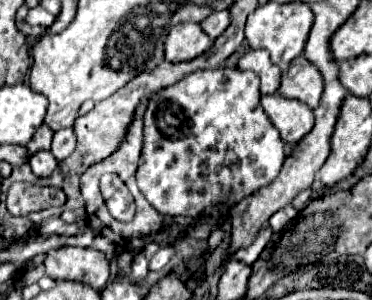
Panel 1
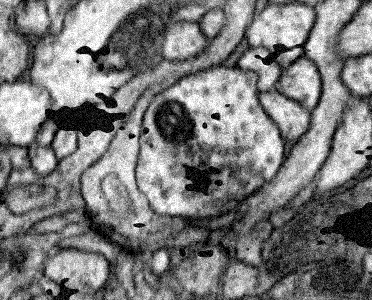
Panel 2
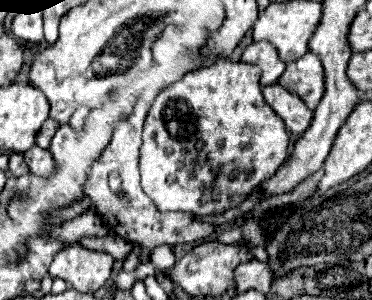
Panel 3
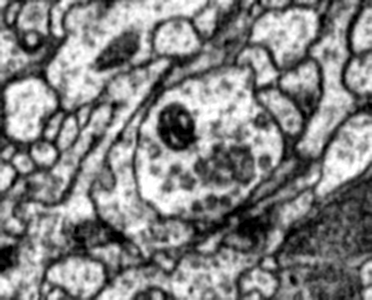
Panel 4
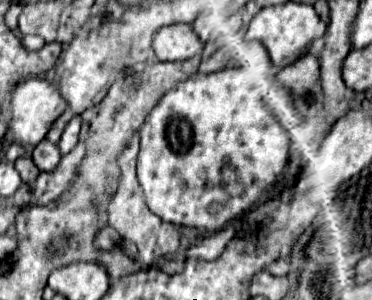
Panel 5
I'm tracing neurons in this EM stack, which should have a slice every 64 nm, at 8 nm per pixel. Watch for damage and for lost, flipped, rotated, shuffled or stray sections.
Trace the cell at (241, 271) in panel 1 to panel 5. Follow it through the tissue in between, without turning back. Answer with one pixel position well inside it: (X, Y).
(265, 284)

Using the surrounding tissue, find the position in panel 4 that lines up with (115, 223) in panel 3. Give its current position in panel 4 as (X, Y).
(111, 228)

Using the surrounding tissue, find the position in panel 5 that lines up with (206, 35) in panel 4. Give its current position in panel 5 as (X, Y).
(209, 39)

